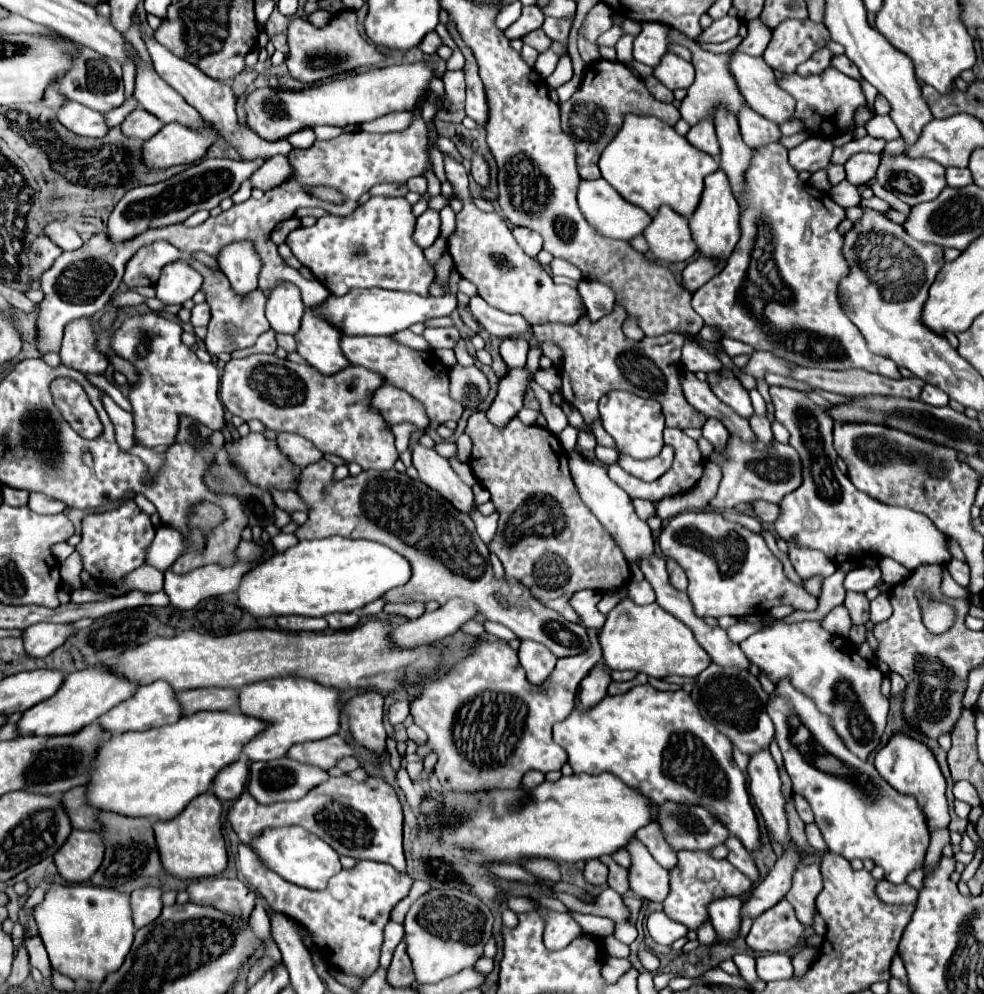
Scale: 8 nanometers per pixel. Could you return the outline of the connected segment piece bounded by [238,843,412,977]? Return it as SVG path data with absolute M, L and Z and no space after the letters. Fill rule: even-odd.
M248 845L238 847L240 871L246 881L266 899L266 903L278 913L298 921L306 931L314 935L316 949L338 971L356 977L370 977L380 959L382 931L390 919L394 905L408 895L412 879L398 873L392 865L376 861L358 861L352 869L342 869L334 875L326 889L312 891L284 881L280 875L260 863L256 853Z

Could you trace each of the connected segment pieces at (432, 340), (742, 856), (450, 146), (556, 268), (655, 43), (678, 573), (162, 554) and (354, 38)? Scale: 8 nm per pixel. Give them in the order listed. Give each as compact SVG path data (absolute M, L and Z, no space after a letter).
M444 327L444 329L426 329L424 331L424 339L430 343L432 349L442 349L448 347L452 349L458 341L460 333L456 327Z
M730 837L726 841L726 847L730 849L730 855L728 855L728 861L738 867L750 881L756 881L758 879L758 867L750 855L750 851L746 851L744 845L740 845L740 841L736 837Z
M439 136L438 145L439 145L439 149L443 153L447 153L448 155L450 155L452 158L454 158L456 161L460 163L463 162L462 156L457 151L456 146L449 138Z
M554 259L552 265L550 265L550 271L552 271L552 275L564 275L564 277L570 277L574 281L582 281L584 279L582 271L578 267L574 267L572 263L564 261L564 259Z
M644 23L642 33L634 41L632 55L636 61L656 67L660 59L670 51L670 27L662 23Z
M668 559L668 575L670 575L672 587L676 587L678 591L686 591L686 587L688 587L686 575L684 575L684 571L678 567L678 563L674 563L672 559Z
M158 527L156 529L156 537L154 543L148 549L146 555L146 563L154 565L160 571L166 571L188 547L188 543L184 543L182 533L174 531L172 527Z
M342 9L332 15L332 19L324 27L314 27L310 21L302 21L294 17L286 31L288 39L288 55L286 55L286 67L292 75L292 79L300 83L314 83L326 77L334 77L344 71L354 71L358 67L370 67L376 65L385 55L378 52L375 45L366 41L358 33L358 21L354 9Z

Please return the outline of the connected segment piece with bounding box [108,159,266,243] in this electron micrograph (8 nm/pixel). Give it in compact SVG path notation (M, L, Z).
M202 159L200 163L194 163L186 171L170 177L168 181L156 183L156 185L142 185L136 189L130 189L114 207L110 219L108 219L108 237L112 243L124 243L148 229L168 227L186 221L192 213L200 209L212 209L218 207L218 203L226 197L232 197L240 183L246 181L266 159L254 159L254 161L232 161L232 159Z

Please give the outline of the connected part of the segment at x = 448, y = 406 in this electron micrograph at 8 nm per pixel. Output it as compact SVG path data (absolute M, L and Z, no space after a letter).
M350 336L342 337L342 351L350 359L352 365L366 367L370 371L376 371L382 375L386 385L404 389L414 399L418 399L424 405L424 411L430 421L446 423L446 421L458 421L462 417L464 407L456 403L450 397L448 387L448 367L440 363L440 359L432 351L414 351L410 347L404 347L396 343L391 336Z

